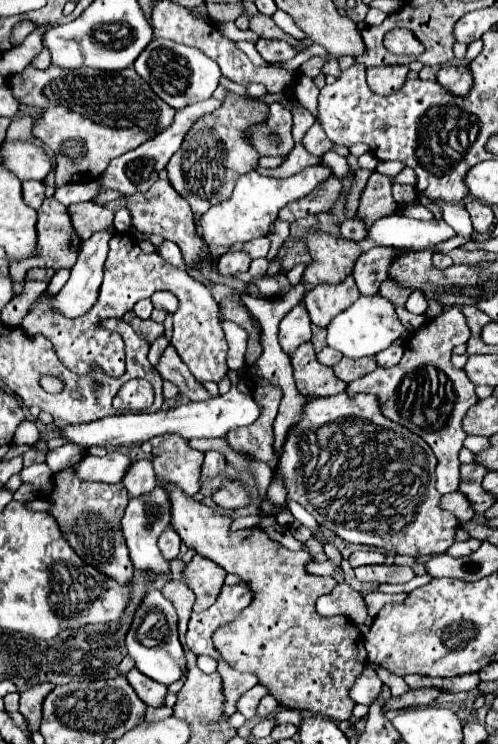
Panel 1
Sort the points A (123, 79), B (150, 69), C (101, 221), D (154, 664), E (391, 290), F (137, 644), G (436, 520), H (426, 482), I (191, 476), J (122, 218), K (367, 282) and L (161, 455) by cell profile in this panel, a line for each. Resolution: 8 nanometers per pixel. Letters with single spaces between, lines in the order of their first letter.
A
B
C
D F
E
G H
I L
J
K

